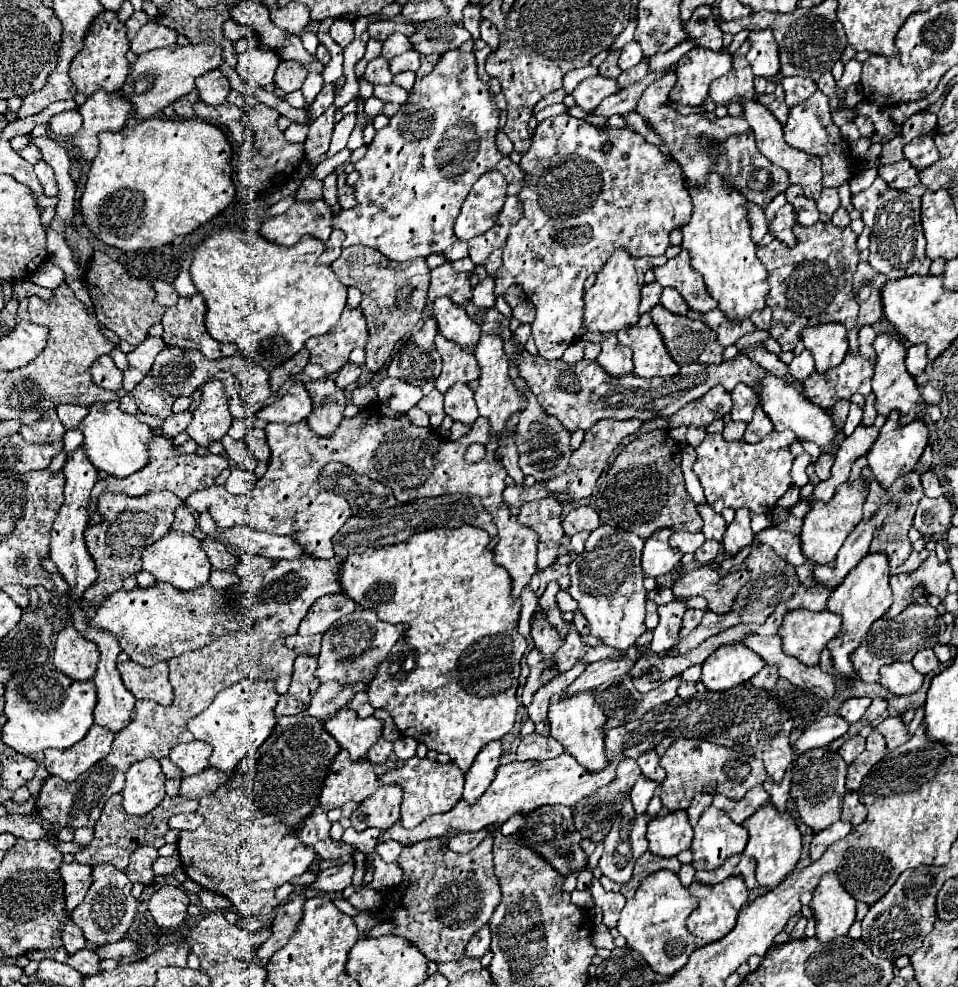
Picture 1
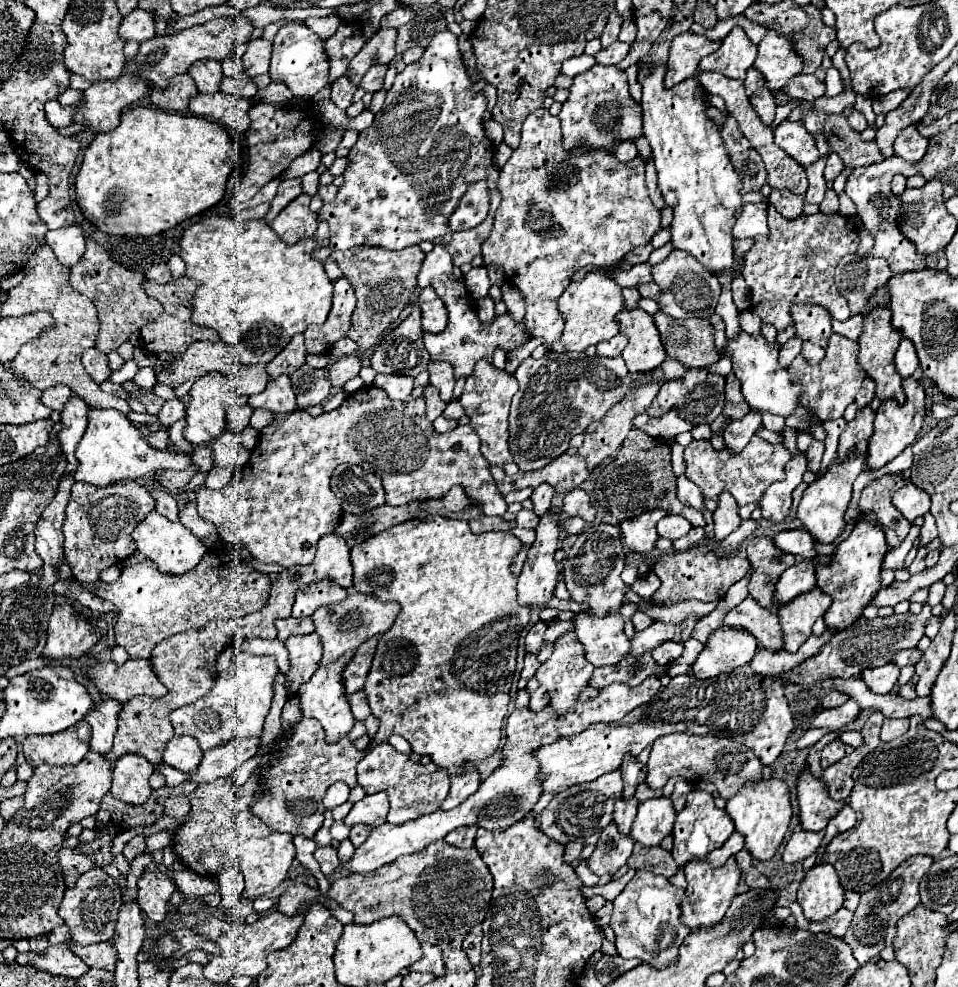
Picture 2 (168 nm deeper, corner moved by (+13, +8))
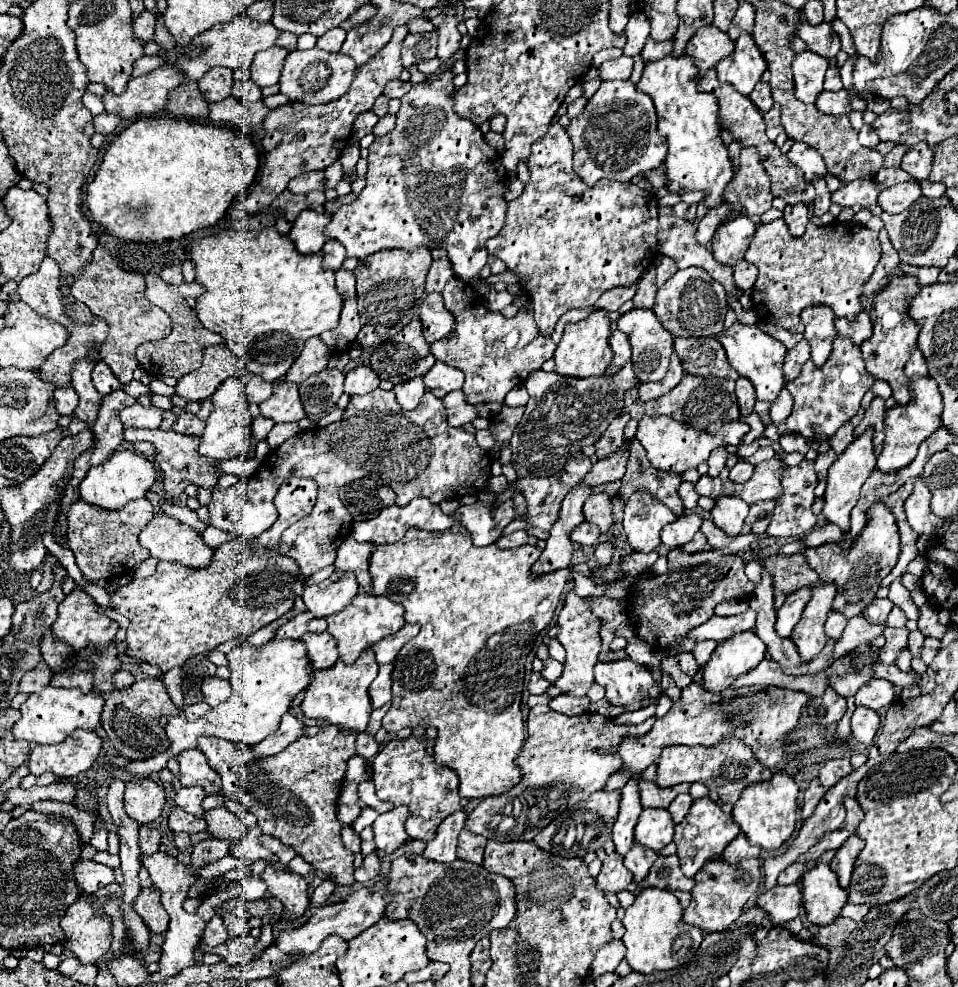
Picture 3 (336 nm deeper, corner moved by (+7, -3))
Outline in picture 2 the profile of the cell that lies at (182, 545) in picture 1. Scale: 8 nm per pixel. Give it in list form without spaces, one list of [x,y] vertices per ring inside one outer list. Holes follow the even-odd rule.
[[[152,511],[134,531],[132,531],[132,539],[134,543],[138,545],[138,551],[156,563],[158,571],[162,573],[168,573],[168,575],[182,575],[182,573],[188,573],[190,569],[194,569],[200,559],[204,557],[204,553],[208,551],[206,545],[196,539],[192,535],[190,529],[186,529],[182,523],[172,523],[168,521],[166,517],[162,517],[160,513]]]

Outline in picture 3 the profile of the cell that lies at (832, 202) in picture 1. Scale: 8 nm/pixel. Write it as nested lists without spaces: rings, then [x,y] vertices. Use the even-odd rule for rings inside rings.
[[[816,178],[814,180],[814,188],[816,188],[816,200],[814,200],[814,216],[822,216],[828,212],[830,208],[830,190],[824,182],[824,178]]]

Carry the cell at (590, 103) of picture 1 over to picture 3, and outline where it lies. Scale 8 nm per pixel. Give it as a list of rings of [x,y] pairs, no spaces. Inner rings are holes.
[[[630,80],[602,82],[600,90],[588,100],[586,108],[572,118],[568,136],[574,144],[574,170],[588,184],[594,186],[602,178],[616,178],[630,182],[636,174],[656,170],[664,164],[668,154],[666,138],[658,134],[658,116],[648,94],[636,90]]]

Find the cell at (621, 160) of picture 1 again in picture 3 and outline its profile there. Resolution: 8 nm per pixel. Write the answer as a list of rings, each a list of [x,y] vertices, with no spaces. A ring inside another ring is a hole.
[[[552,124],[552,126],[548,128],[546,136],[540,138],[540,142],[536,142],[536,146],[532,146],[532,156],[530,156],[530,160],[528,160],[528,168],[530,168],[530,182],[526,184],[526,188],[524,188],[524,192],[522,192],[520,198],[508,202],[506,226],[500,230],[500,234],[496,234],[494,238],[490,238],[490,240],[486,242],[486,248],[488,248],[488,252],[490,252],[492,256],[496,256],[496,258],[500,258],[502,262],[506,262],[508,270],[512,270],[512,272],[518,274],[522,290],[528,294],[530,302],[534,304],[534,318],[536,318],[536,324],[538,324],[540,332],[542,332],[542,334],[552,334],[552,332],[554,332],[554,326],[556,326],[556,322],[558,322],[558,318],[560,318],[564,312],[568,312],[568,310],[572,310],[572,308],[586,308],[586,306],[592,306],[606,290],[618,288],[618,286],[628,288],[628,286],[632,286],[632,284],[636,284],[636,282],[640,280],[642,272],[644,272],[644,270],[654,262],[654,258],[658,256],[658,246],[656,246],[658,202],[656,202],[656,198],[654,198],[650,192],[646,192],[646,190],[642,190],[642,188],[638,188],[638,186],[634,186],[634,184],[608,182],[606,188],[588,188],[588,186],[576,176],[576,172],[572,170],[572,142],[570,142],[566,130],[564,130],[560,124]]]

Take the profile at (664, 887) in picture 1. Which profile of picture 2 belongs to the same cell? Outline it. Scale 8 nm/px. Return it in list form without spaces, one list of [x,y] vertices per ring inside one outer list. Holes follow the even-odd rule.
[[[636,871],[636,875],[628,881],[624,891],[614,899],[610,927],[616,933],[616,949],[620,957],[632,959],[638,957],[644,963],[664,969],[678,961],[678,947],[690,933],[690,929],[680,921],[682,913],[684,889],[674,887],[666,877],[654,875],[650,871]]]

